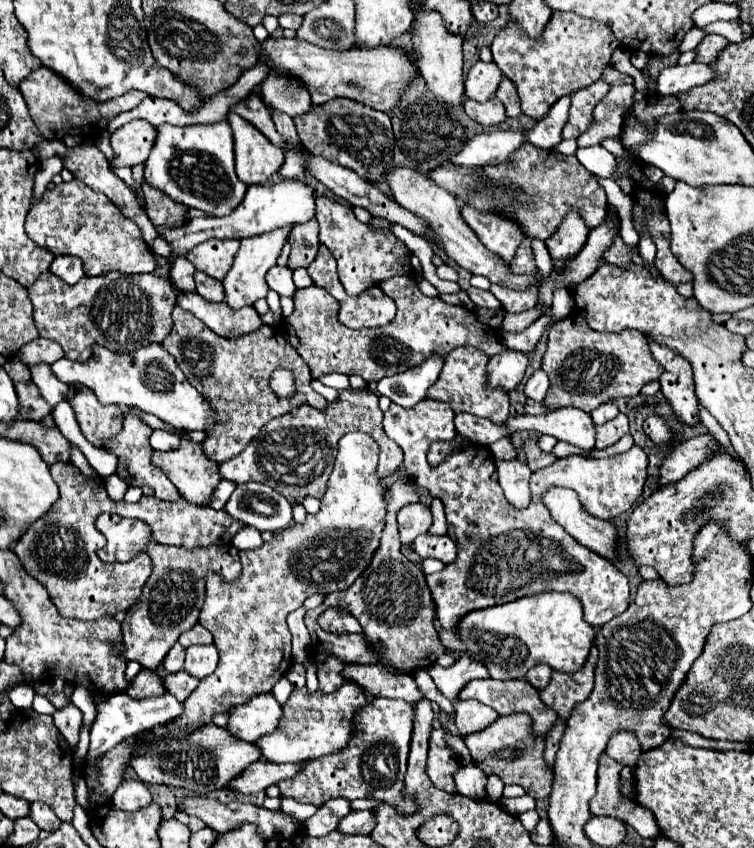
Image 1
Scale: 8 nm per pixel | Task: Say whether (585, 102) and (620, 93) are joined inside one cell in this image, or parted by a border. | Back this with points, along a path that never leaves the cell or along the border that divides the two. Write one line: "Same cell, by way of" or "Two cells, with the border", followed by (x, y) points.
Two cells, with the border (576, 139), (594, 123), (595, 108), (609, 93), (611, 85)

